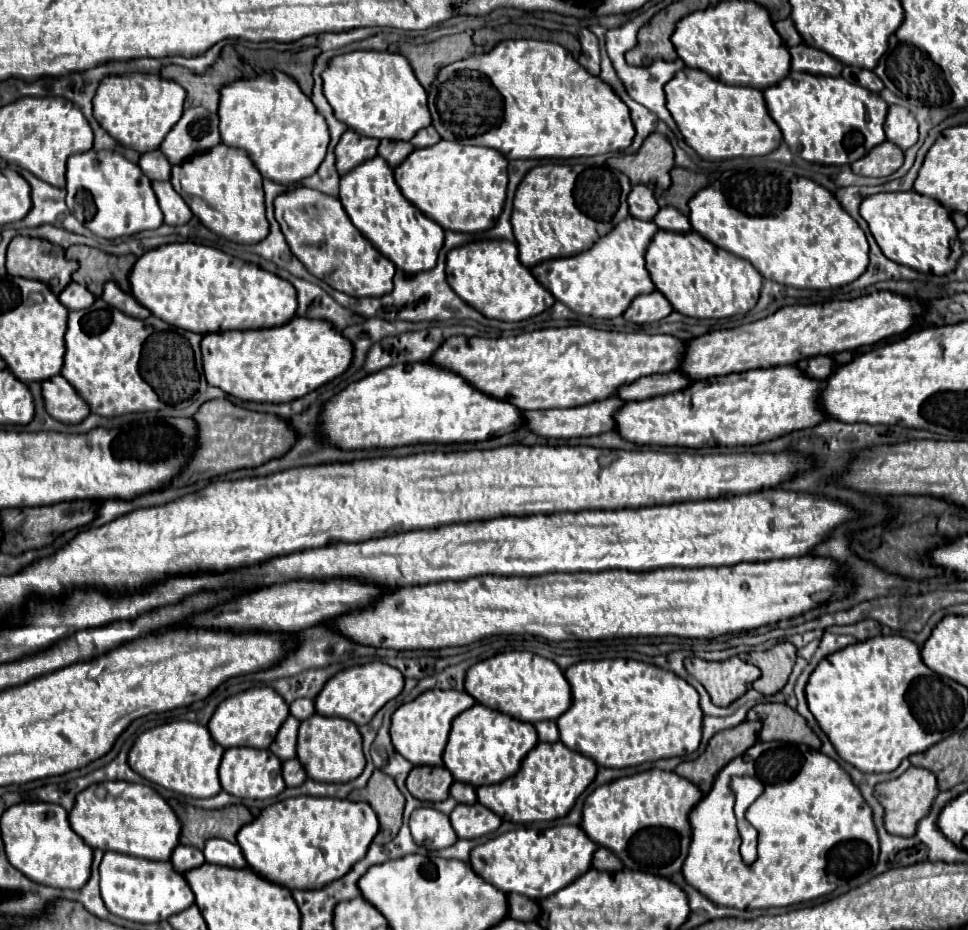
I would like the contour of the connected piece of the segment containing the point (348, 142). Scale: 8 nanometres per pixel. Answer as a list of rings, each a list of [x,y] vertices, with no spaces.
[[[346,129],[340,137],[340,143],[336,145],[336,169],[340,175],[346,175],[352,167],[358,167],[360,163],[376,157],[378,143],[378,139],[364,137],[354,129]]]

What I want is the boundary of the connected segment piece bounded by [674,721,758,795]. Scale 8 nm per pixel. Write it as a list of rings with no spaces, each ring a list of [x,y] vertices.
[[[744,721],[738,727],[724,729],[720,733],[716,733],[706,751],[702,755],[698,755],[692,761],[684,761],[680,763],[674,771],[696,783],[700,787],[700,791],[706,795],[712,789],[712,783],[716,779],[716,775],[720,773],[720,769],[732,761],[734,757],[742,755],[746,749],[750,749],[754,743],[758,741],[758,723],[754,721]]]

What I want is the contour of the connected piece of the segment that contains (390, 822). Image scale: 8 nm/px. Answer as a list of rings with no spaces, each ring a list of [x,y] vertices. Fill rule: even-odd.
[[[376,769],[366,789],[358,791],[358,799],[366,801],[378,815],[380,831],[374,843],[386,845],[388,841],[392,841],[402,825],[402,809],[404,809],[404,795],[396,787],[394,779]]]

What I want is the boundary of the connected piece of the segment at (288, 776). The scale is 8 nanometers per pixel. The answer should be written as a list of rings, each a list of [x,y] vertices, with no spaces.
[[[288,759],[282,763],[282,777],[284,777],[286,787],[298,787],[308,779],[308,775],[302,769],[298,759]]]

